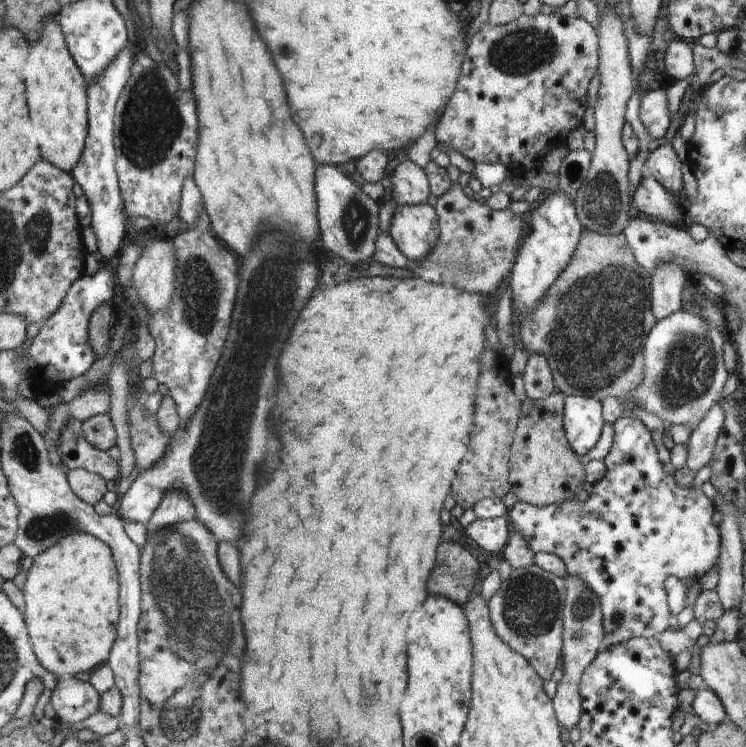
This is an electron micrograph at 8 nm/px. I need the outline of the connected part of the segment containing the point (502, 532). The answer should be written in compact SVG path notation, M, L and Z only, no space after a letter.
M507 516L493 519L476 518L463 531L470 536L478 546L482 546L484 550L497 554L498 550L502 550L506 546L508 540L508 519Z

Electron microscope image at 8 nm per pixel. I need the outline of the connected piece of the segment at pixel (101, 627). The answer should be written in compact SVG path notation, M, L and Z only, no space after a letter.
M80 531L60 538L60 542L33 558L22 592L33 651L48 672L61 680L78 672L92 672L109 660L108 654L113 650L120 626L120 571L113 551L105 541Z

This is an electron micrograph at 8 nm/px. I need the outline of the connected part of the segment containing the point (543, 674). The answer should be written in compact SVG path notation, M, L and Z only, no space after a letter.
M534 563L512 569L508 579L500 583L498 592L489 600L490 620L494 632L514 650L524 656L540 680L552 678L562 654L562 624L564 623L565 578L538 568Z

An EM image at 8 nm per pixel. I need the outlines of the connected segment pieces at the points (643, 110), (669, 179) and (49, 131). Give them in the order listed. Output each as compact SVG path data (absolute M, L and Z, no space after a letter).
M654 89L641 98L639 117L653 139L664 137L671 115L665 89Z
M671 144L659 146L649 154L644 166L644 174L655 178L672 194L683 192L682 163Z
M57 16L54 20L49 20L42 27L42 36L37 40L37 44L28 46L26 53L26 70L28 70L28 96L34 102L30 118L34 122L42 122L40 134L38 134L38 148L44 152L42 158L50 162L56 168L64 172L73 172L78 166L78 160L85 152L85 141L89 128L87 118L87 93L85 75L78 68L72 53L66 44L65 36L62 34L60 25L57 25Z

